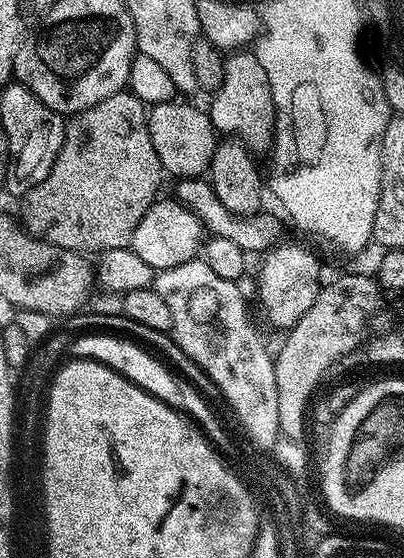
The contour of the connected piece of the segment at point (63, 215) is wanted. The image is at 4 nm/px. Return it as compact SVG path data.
M124 90L66 121L63 145L49 174L21 200L21 220L31 235L80 254L130 245L137 222L145 218L165 181L161 158L149 138L147 113L144 104Z

